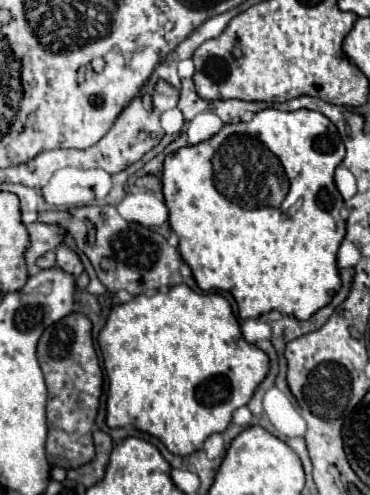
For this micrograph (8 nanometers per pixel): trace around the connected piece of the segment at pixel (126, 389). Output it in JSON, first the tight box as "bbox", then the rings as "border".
{"bbox":[99,284,269,456],"border":[[[177,284],[177,286],[171,286],[165,294],[163,292],[157,292],[153,296],[145,296],[145,294],[139,294],[135,296],[131,302],[127,304],[119,304],[119,306],[113,306],[111,312],[109,312],[109,318],[107,318],[107,324],[101,328],[99,332],[99,348],[101,348],[101,354],[103,354],[103,366],[105,366],[105,372],[107,372],[107,378],[109,378],[109,392],[107,392],[107,426],[109,428],[121,428],[121,426],[135,426],[137,430],[141,432],[147,432],[155,438],[159,438],[169,452],[173,454],[179,454],[179,456],[189,456],[197,450],[203,448],[203,442],[207,436],[215,434],[215,432],[223,432],[227,428],[227,424],[231,422],[231,414],[235,408],[241,408],[245,406],[257,384],[265,378],[267,370],[269,370],[269,358],[263,350],[259,350],[255,344],[247,344],[241,336],[241,330],[239,330],[239,322],[237,318],[233,316],[233,310],[231,310],[231,304],[221,296],[221,294],[197,294],[193,292],[189,286],[185,284]]]}

